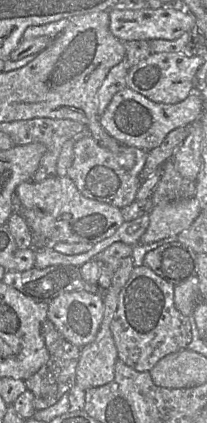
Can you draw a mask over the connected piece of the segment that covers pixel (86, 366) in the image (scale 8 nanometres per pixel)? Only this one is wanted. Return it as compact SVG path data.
M113 286L102 290L102 322L95 339L80 349L75 384L85 391L108 384L114 379L114 366L118 358L110 324L117 309L120 290Z

